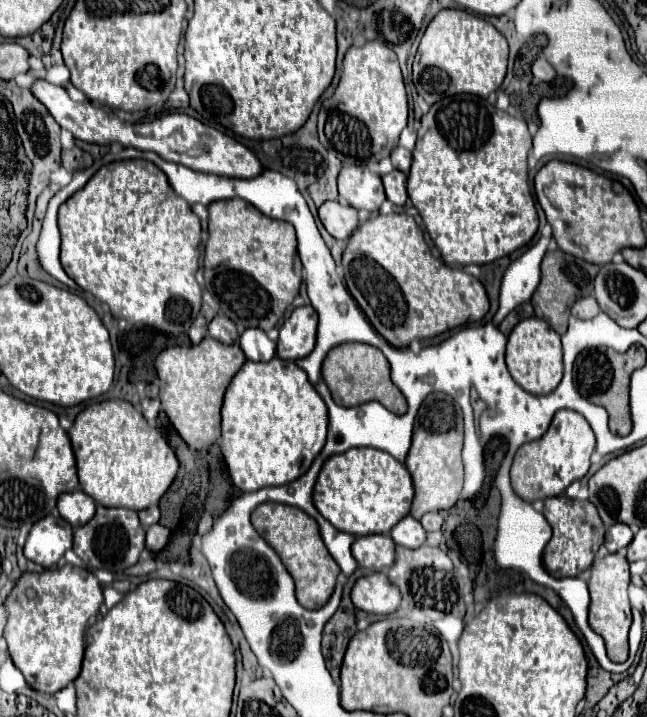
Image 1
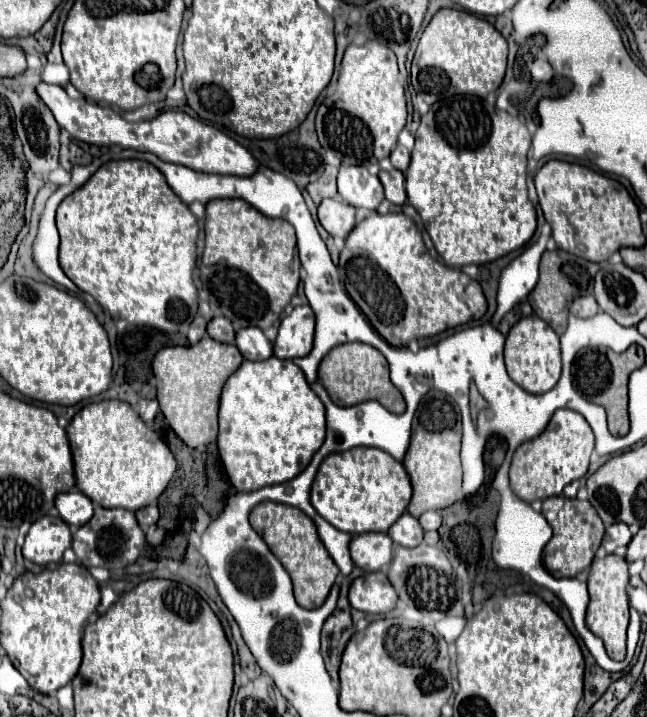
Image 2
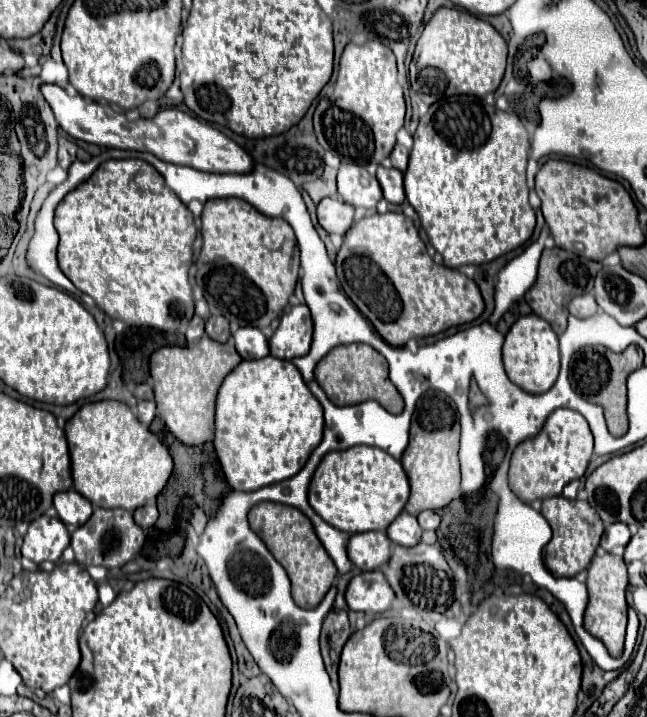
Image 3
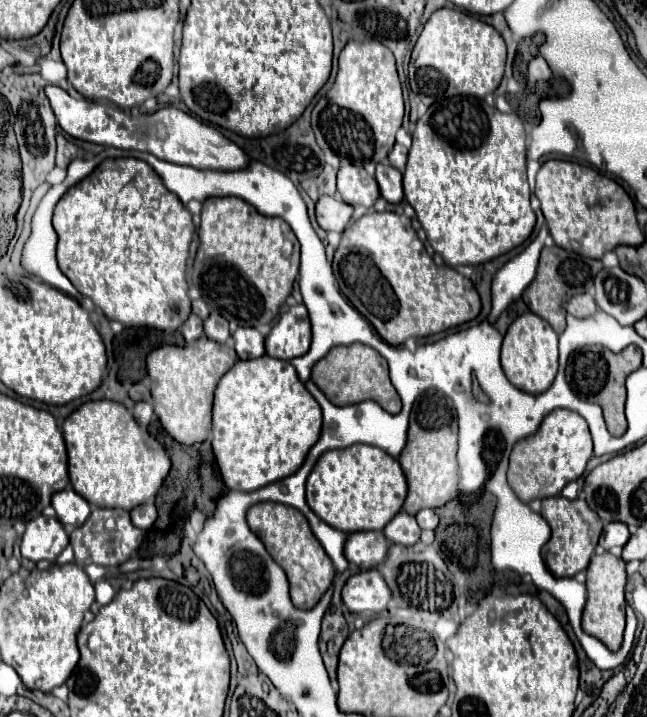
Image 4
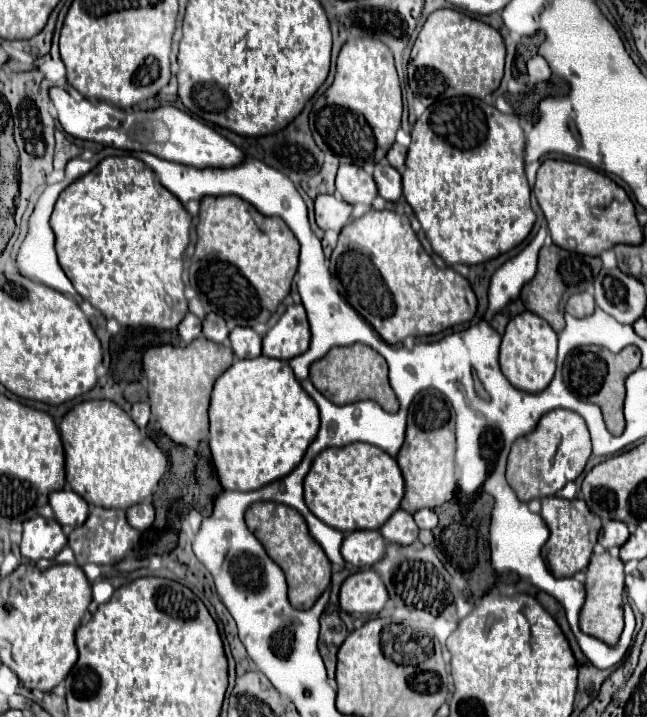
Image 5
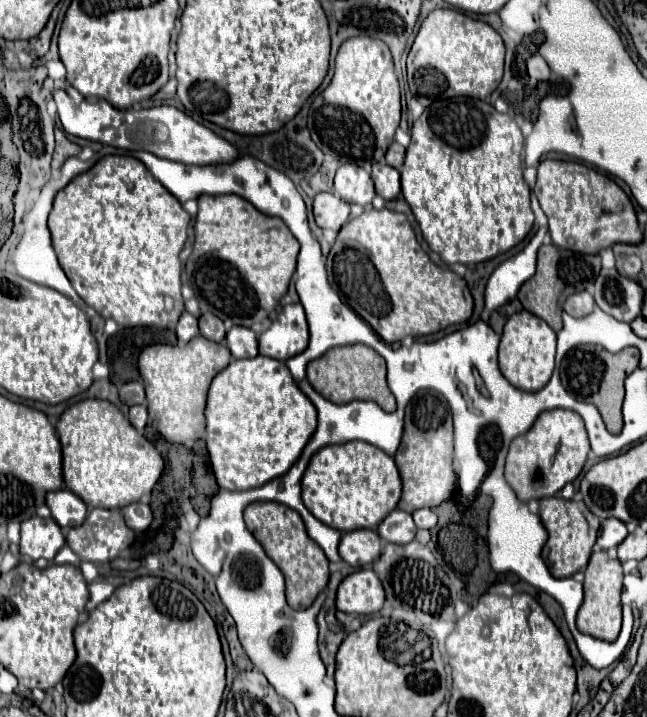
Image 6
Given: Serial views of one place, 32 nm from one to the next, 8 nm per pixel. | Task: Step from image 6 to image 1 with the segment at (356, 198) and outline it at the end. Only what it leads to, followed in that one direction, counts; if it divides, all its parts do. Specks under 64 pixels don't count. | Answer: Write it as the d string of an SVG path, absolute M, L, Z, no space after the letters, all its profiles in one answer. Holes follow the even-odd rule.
M342 166L338 174L338 192L356 210L364 208L376 212L386 200L380 176L372 174L366 166Z

